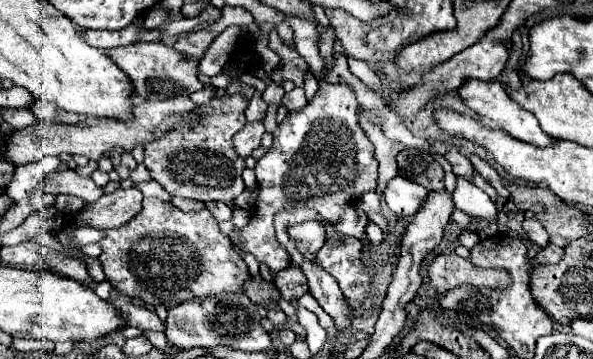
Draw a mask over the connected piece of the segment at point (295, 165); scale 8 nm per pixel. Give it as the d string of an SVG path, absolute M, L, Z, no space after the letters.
M319 79L319 89L315 97L309 101L307 107L287 115L283 123L277 125L273 131L273 145L255 165L255 175L259 183L259 197L251 211L251 219L243 229L233 229L229 239L245 253L251 253L259 263L265 263L273 273L291 265L291 257L285 247L275 237L273 217L283 207L307 207L315 209L321 217L331 223L339 223L343 209L347 205L357 203L357 199L367 193L375 191L377 187L377 161L373 157L373 143L357 125L357 97L355 91L347 83L329 83L327 79Z

